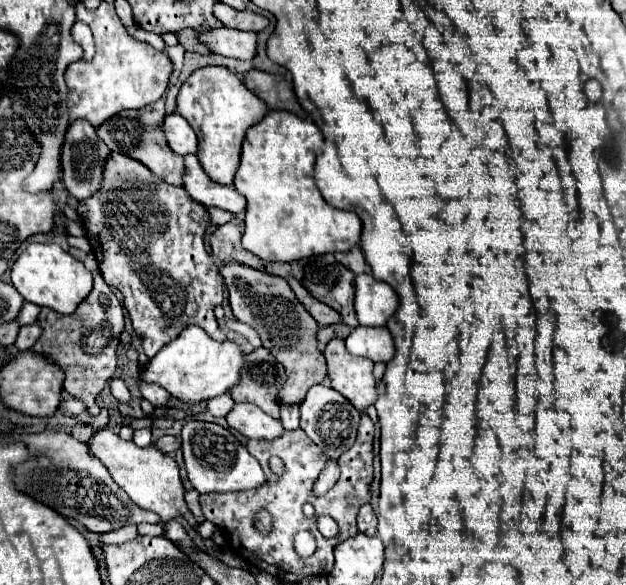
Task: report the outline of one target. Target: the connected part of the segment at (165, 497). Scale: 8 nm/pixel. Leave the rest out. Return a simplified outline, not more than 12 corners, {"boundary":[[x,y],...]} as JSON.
{"boundary":[[111,429],[89,453],[141,507],[197,525],[177,463]]}

